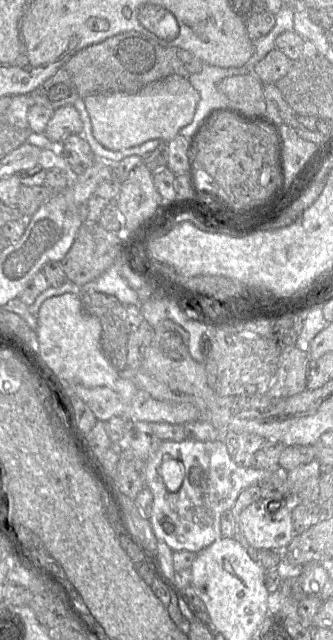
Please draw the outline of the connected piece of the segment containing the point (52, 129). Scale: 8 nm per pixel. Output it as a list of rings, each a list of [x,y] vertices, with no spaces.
[[[73,105],[60,107],[48,122],[45,132],[46,137],[54,145],[59,145],[67,136],[81,134],[82,120]]]

